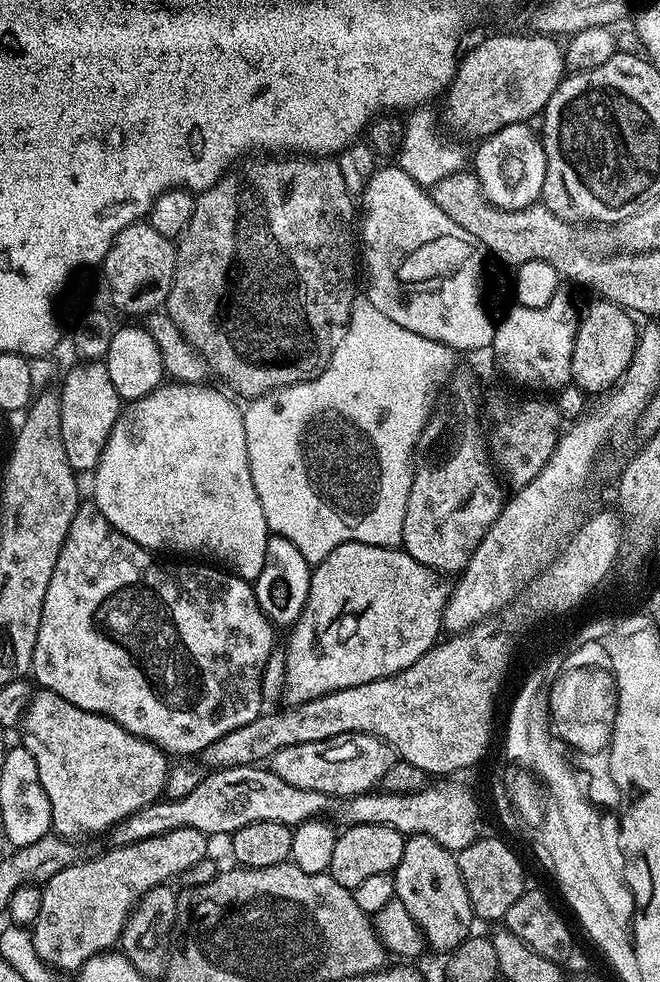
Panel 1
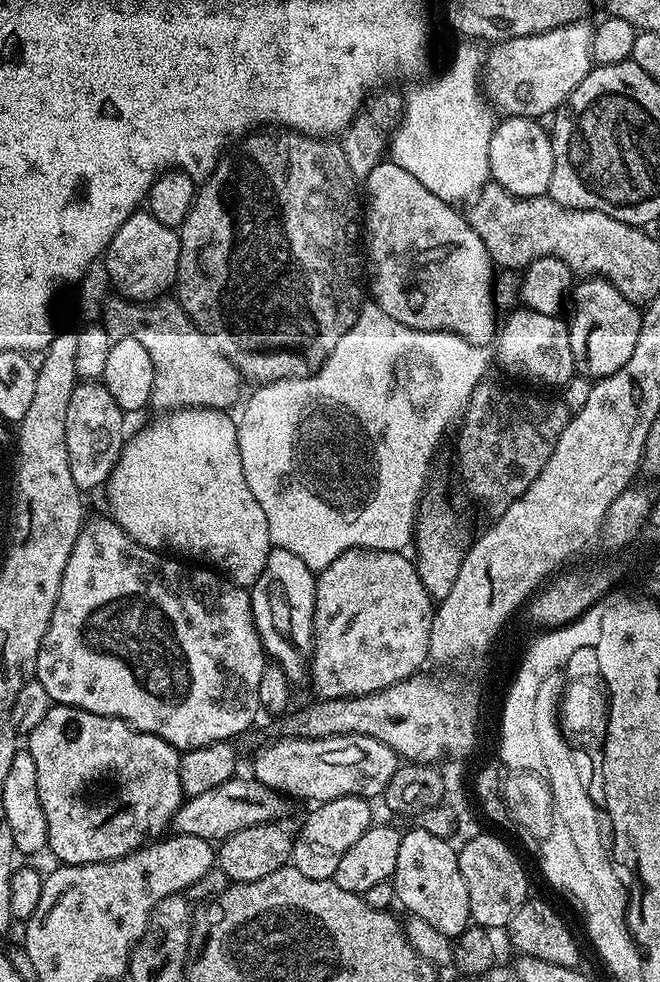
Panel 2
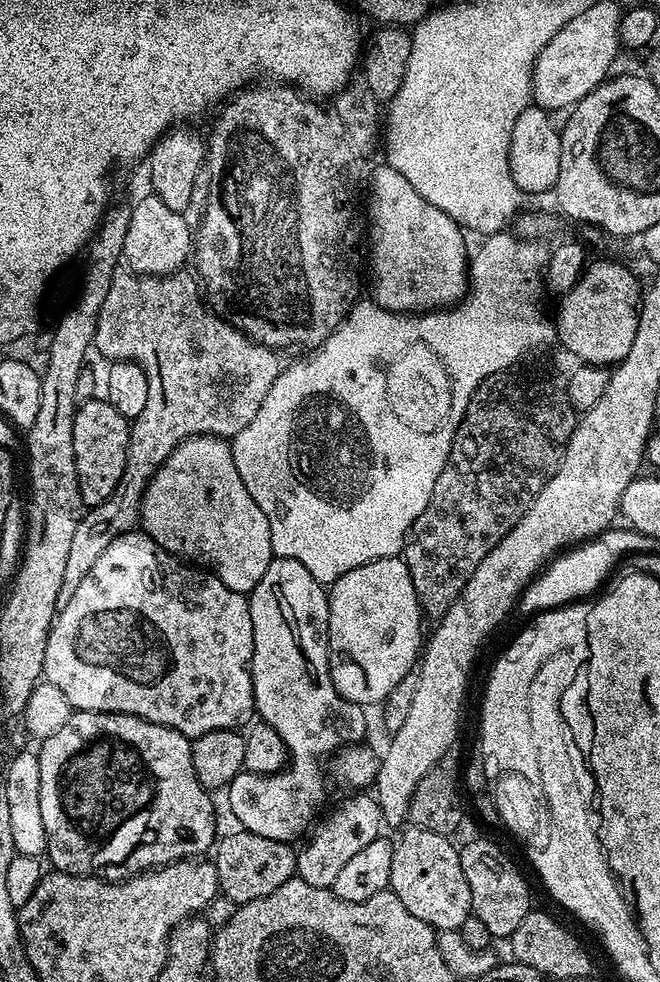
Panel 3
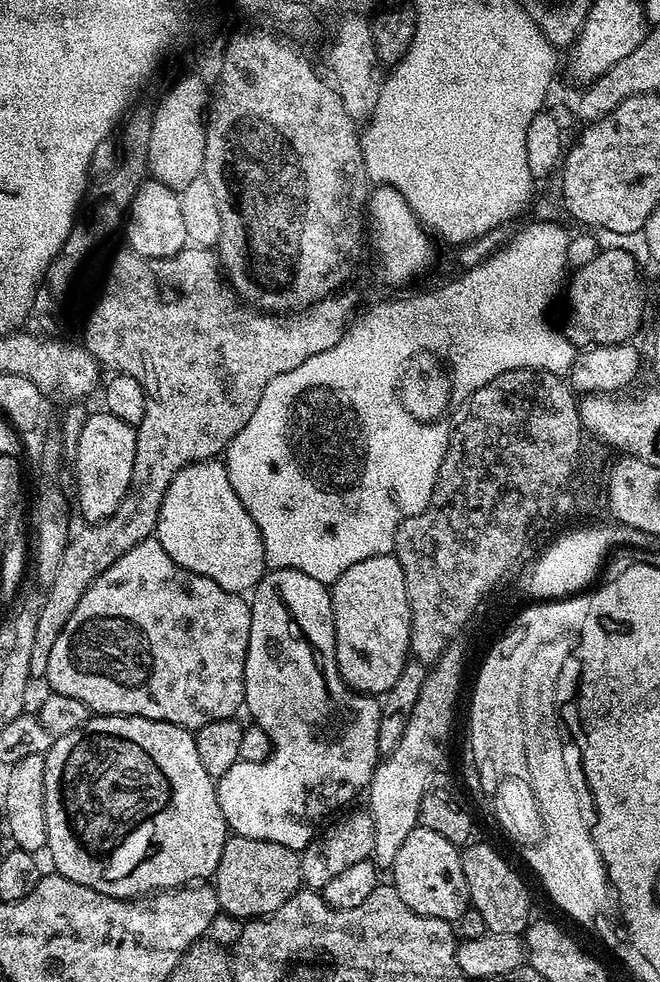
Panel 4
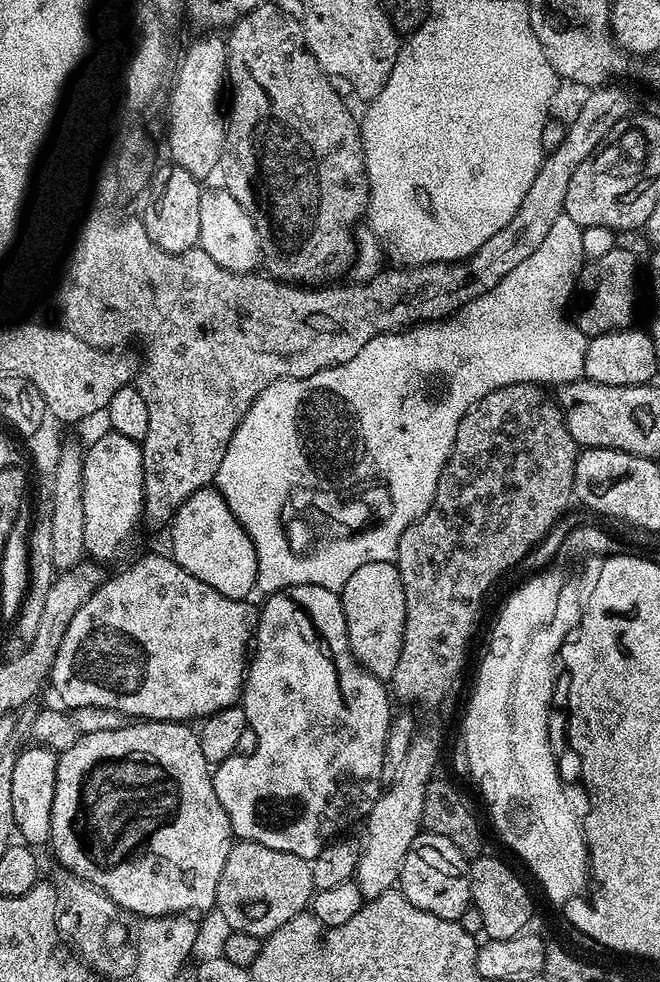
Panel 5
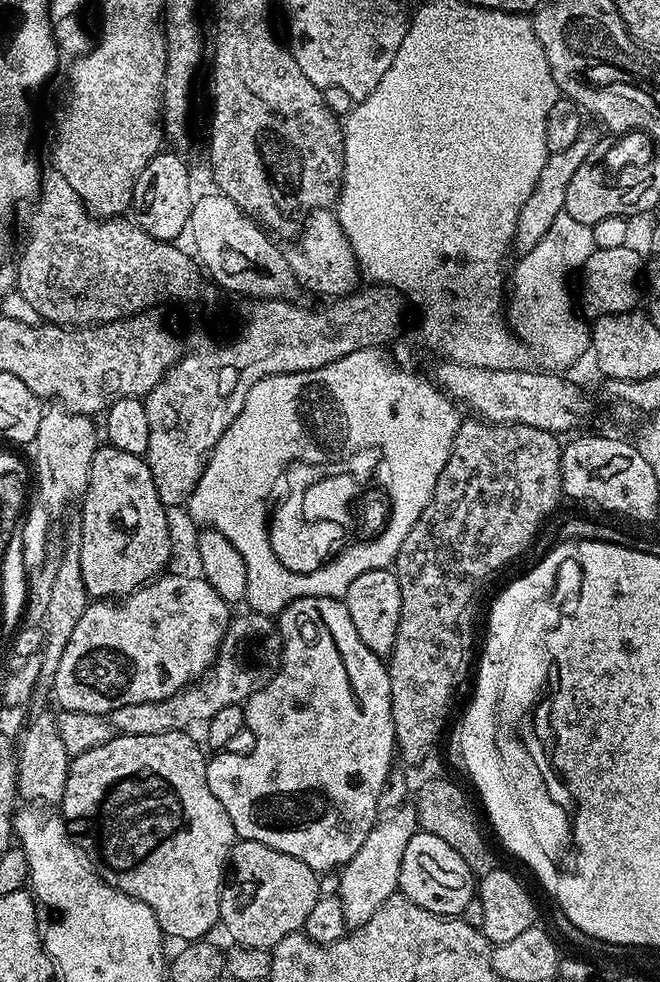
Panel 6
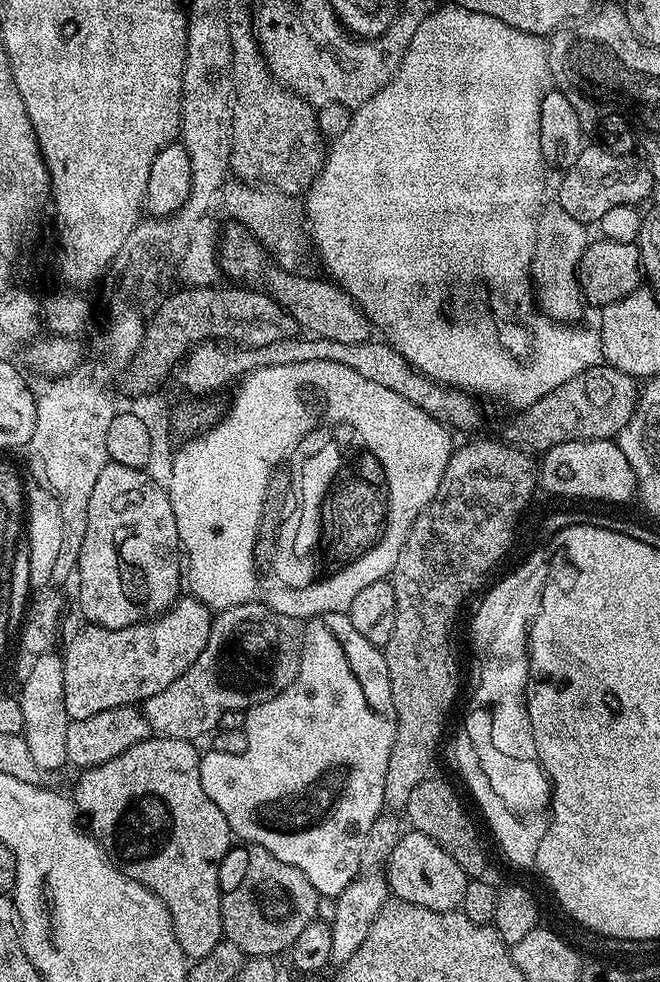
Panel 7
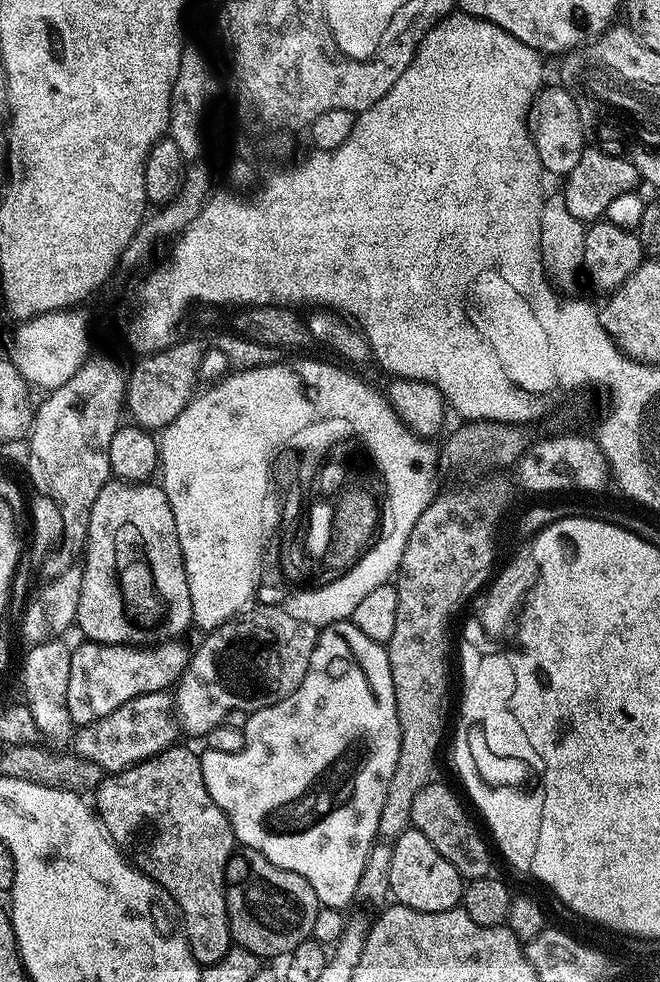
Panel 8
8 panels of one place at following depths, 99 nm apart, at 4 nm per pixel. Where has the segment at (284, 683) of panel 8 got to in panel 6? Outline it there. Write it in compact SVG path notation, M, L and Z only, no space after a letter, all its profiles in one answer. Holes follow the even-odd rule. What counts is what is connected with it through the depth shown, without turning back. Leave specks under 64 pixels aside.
M251 610L245 611L245 616L233 615L228 622L228 629L224 635L224 641L220 643L220 650L216 653L216 659L212 662L212 667L196 681L189 684L178 694L174 694L165 700L158 702L146 702L138 704L123 704L111 709L107 713L106 719L117 733L130 736L145 736L146 734L162 734L163 732L182 732L191 729L191 724L206 722L218 710L223 710L225 706L243 705L247 702L261 684L267 684L273 672L280 666L280 637L276 630L273 617L263 616L261 612Z

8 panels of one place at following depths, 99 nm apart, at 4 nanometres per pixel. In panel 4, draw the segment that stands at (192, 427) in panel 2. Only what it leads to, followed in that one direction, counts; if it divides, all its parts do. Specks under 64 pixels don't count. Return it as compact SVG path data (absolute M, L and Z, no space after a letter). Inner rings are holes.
M219 459L188 464L168 484L160 503L160 518L156 521L154 539L178 562L178 566L197 572L222 586L222 590L248 594L260 583L266 571L264 542L254 518L250 516L228 477L228 469Z

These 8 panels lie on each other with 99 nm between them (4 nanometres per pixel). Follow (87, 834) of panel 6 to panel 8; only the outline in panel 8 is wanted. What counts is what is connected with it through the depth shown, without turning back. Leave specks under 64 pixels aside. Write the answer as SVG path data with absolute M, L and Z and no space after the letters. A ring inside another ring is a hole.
M173 746L167 748L157 754L157 756L151 756L149 760L144 760L141 764L135 764L133 768L128 768L125 772L117 772L101 780L99 788L97 788L94 793L94 807L96 811L100 813L106 830L110 830L110 838L114 838L116 845L127 853L132 863L135 864L140 871L145 872L151 880L161 884L161 886L176 899L176 904L180 908L180 915L184 921L184 932L188 935L188 941L190 942L190 950L200 965L207 966L217 964L234 944L232 931L228 925L228 907L226 906L228 893L226 891L226 877L224 871L228 865L228 860L234 855L234 849L237 847L238 841L235 834L232 833L232 827L226 818L226 814L214 802L214 798L210 798L210 790L206 790L206 782L202 782L200 756L197 755L197 753L192 753L188 748L180 747L181 746Z

